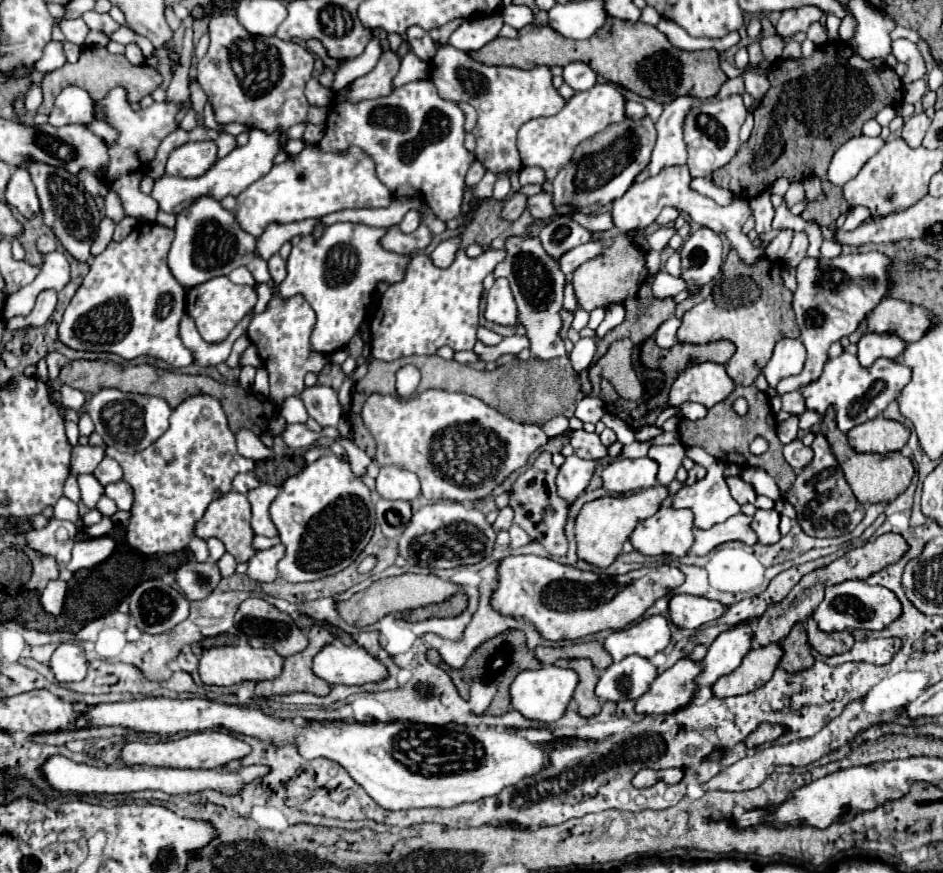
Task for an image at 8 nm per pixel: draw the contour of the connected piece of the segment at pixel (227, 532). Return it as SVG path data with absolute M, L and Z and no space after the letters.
M230 491L210 503L202 521L196 525L196 537L216 537L238 563L248 561L254 555L254 531L250 527L250 503L246 495Z

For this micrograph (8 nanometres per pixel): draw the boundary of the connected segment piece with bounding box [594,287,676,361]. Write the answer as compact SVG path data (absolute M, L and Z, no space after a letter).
M642 287L638 299L628 299L624 305L628 311L626 321L598 341L594 361L598 361L618 339L630 339L636 347L642 345L670 315L674 315L676 309L672 299L654 299L646 287Z

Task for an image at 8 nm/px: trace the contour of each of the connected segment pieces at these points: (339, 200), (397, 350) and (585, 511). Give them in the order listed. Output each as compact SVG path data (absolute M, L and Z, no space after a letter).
M306 143L304 151L290 155L284 163L274 165L266 175L252 183L236 197L234 219L256 239L270 223L294 223L310 217L324 217L342 209L388 207L392 193L378 179L374 161L358 147L346 151L322 151L314 143Z
M464 249L456 253L456 259L450 267L438 269L432 265L428 255L412 255L408 263L406 277L400 283L394 283L382 295L380 307L370 323L372 335L372 357L380 361L396 361L408 355L434 355L442 345L452 347L454 351L470 351L476 343L478 331L478 315L480 315L480 297L482 297L482 281L488 273L494 271L498 263L506 259L506 249L488 249L480 257L466 257Z
M658 485L652 489L638 491L638 493L620 495L620 497L602 497L602 499L586 503L582 507L582 511L578 513L576 525L574 525L578 557L594 567L600 567L600 569L610 567L614 563L614 559L622 553L622 545L630 537L634 527L640 521L652 517L660 509L660 505L666 497L668 497L668 489Z

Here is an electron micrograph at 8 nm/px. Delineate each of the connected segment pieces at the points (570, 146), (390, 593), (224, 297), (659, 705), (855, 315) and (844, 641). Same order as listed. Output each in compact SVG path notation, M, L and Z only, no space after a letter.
M596 83L592 89L574 93L562 111L552 117L538 117L524 123L518 131L518 153L524 167L542 167L546 181L554 181L556 173L570 161L576 145L590 139L612 123L626 119L626 99L614 83Z
M404 573L400 577L388 577L388 579L378 579L374 581L368 589L352 595L350 599L338 603L338 613L340 617L356 627L368 627L372 623L376 623L378 619L382 619L388 613L396 613L396 611L408 611L408 609L416 609L416 607L424 607L430 603L442 603L446 599L450 599L454 593L458 593L460 587L452 581L440 579L436 575L430 573L426 575L414 575L414 573Z
M214 277L206 283L200 283L186 293L186 313L196 323L198 333L208 343L220 343L236 327L238 321L246 317L256 305L256 291L246 285L236 285L228 277Z
M680 659L650 683L648 691L636 699L634 711L640 715L660 715L686 707L694 697L694 677L700 671L700 665L692 659Z
M870 251L870 253L856 253L856 255L838 255L832 259L814 259L806 257L798 267L798 287L794 291L794 315L800 327L800 341L808 351L806 365L798 377L788 377L778 383L778 393L788 393L812 383L822 375L828 347L842 337L848 337L856 331L856 327L864 321L864 317L880 303L886 295L888 279L886 279L886 265L888 257Z
M808 619L806 623L808 643L820 653L820 655L836 655L844 653L854 645L854 637L850 631L836 631L836 633L824 633L818 629L814 619Z

